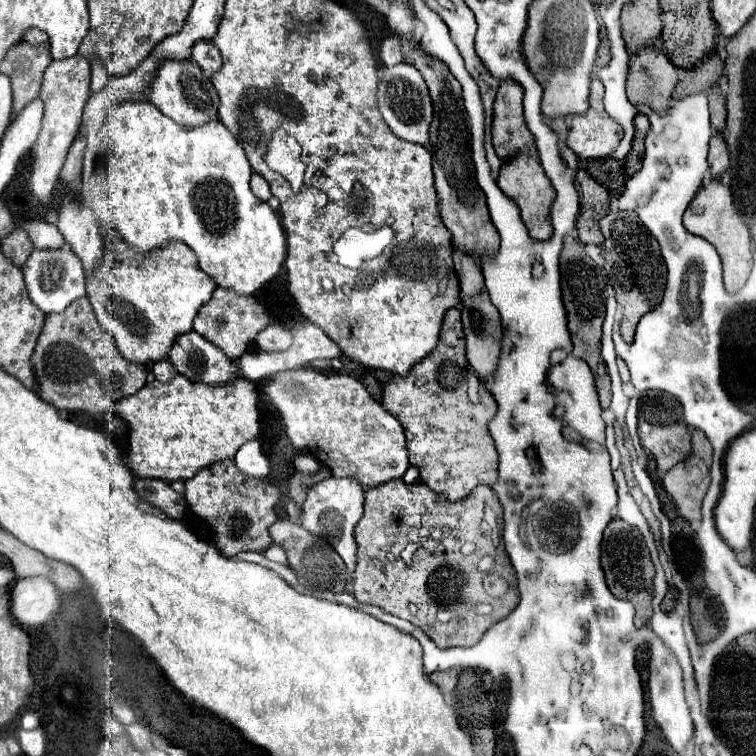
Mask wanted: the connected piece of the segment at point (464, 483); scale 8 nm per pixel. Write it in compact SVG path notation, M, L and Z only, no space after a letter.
M452 308L444 316L440 342L434 352L430 352L426 358L416 362L406 376L394 374L390 382L384 386L382 394L382 406L398 418L398 422L404 428L406 442L408 442L408 458L414 468L420 470L420 480L430 486L438 494L446 494L450 502L464 500L470 496L470 492L478 484L494 486L498 480L498 458L492 438L488 436L488 422L496 414L496 402L490 396L488 390L480 390L482 404L472 404L466 394L466 382L468 382L468 360L466 360L466 342L462 332L462 320L460 310Z

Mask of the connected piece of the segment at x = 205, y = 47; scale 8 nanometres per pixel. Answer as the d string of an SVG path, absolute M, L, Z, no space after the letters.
M198 40L192 46L192 60L200 64L200 68L204 70L206 76L212 76L222 66L220 50L212 44L212 40Z

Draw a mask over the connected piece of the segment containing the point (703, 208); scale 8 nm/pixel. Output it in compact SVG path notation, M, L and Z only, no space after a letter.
M720 178L712 180L706 186L700 186L700 190L686 208L684 226L688 232L702 236L704 240L716 246L724 264L724 286L728 292L738 292L744 286L752 268L752 242L750 242L748 226L744 224L740 212L734 206L732 192L728 186L722 184Z

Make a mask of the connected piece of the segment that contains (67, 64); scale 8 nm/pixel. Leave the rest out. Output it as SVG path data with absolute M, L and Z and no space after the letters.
M82 56L52 60L44 72L40 98L44 102L44 118L42 118L42 130L40 130L34 150L32 150L34 162L32 162L32 170L28 176L28 190L30 190L32 198L40 206L44 206L50 202L50 198L56 190L58 174L66 160L68 148L82 124L82 110L86 106L86 100L90 98L90 64L88 64L88 60Z

